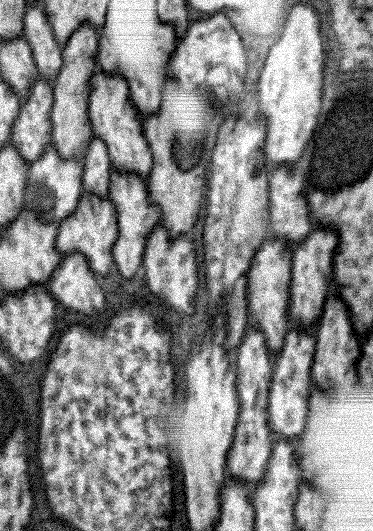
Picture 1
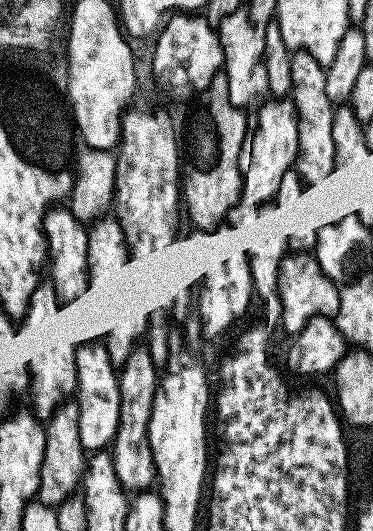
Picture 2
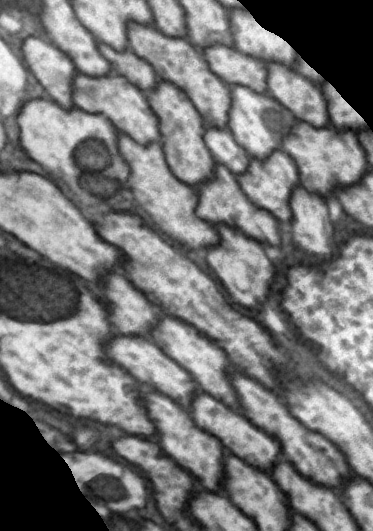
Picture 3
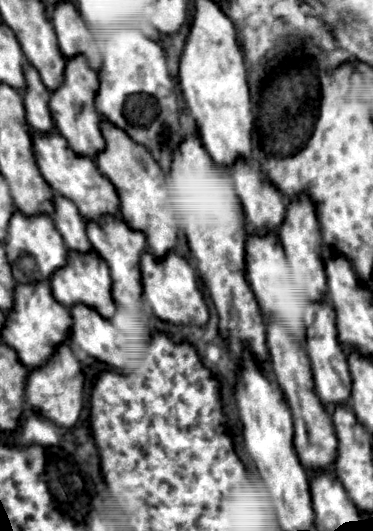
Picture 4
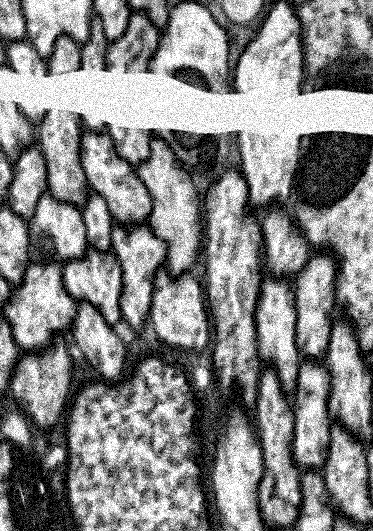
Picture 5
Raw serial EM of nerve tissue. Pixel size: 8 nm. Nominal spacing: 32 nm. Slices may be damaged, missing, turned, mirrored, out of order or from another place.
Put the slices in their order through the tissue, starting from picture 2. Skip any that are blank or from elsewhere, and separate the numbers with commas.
2, 1, 4, 5, 3

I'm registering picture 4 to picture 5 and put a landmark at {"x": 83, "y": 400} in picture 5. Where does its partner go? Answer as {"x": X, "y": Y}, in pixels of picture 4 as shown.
{"x": 101, "y": 397}

